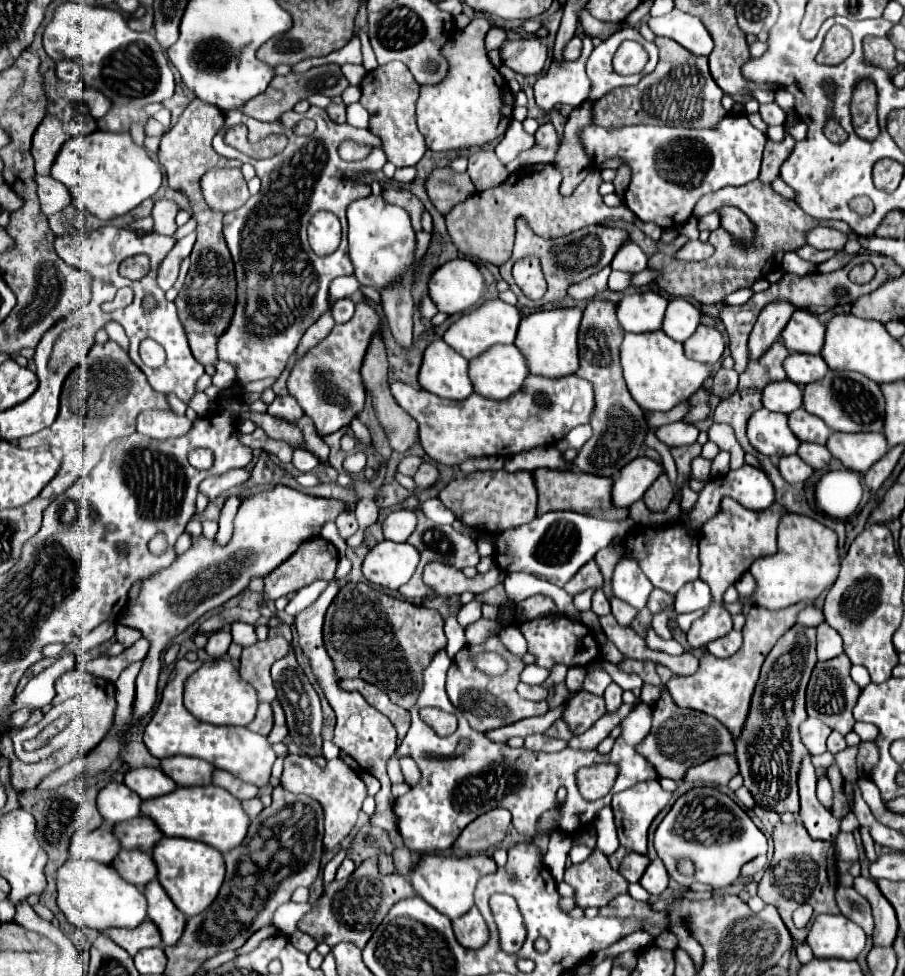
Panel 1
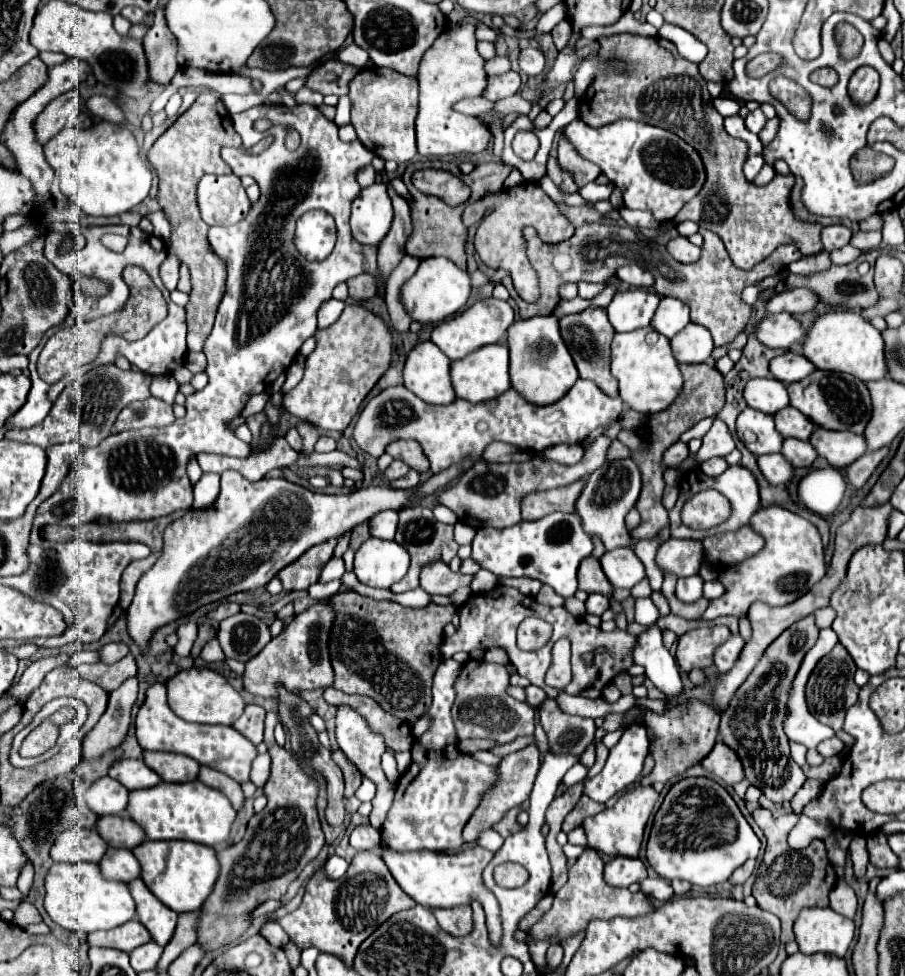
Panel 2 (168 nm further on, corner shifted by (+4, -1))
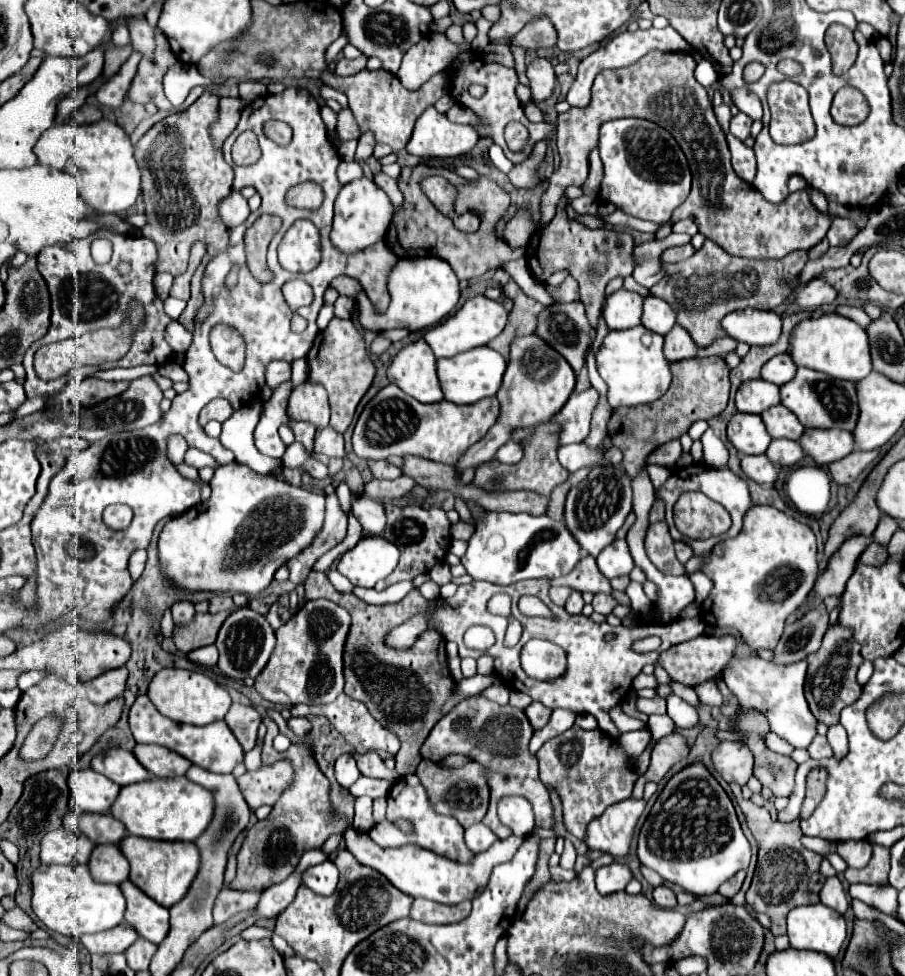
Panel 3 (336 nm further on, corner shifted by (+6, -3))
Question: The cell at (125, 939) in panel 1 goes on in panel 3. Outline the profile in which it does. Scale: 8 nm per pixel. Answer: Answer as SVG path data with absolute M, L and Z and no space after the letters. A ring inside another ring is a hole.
M127 923L117 925L115 929L107 929L103 933L93 933L93 935L83 935L81 943L87 947L87 951L91 955L107 955L107 953L125 953L129 945L133 945L133 941L139 935L135 933L135 929Z

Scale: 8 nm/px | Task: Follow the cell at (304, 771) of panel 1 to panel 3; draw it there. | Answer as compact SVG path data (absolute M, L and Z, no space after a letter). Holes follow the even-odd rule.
M343 753L337 759L337 763L335 763L335 777L337 777L337 781L341 783L343 789L349 789L349 785L353 785L361 777L361 773L357 769L357 763L355 763L351 753Z

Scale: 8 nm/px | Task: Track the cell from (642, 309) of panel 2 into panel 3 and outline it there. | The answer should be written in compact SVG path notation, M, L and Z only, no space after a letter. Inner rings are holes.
M627 289L611 293L603 303L603 319L609 329L629 329L641 323L643 297Z

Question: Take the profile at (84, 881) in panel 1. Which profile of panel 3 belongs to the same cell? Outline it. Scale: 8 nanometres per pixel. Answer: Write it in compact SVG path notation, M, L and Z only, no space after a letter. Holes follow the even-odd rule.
M39 865L31 875L31 907L37 919L51 931L81 939L85 933L99 933L123 923L125 897L119 885L97 883L85 865Z

